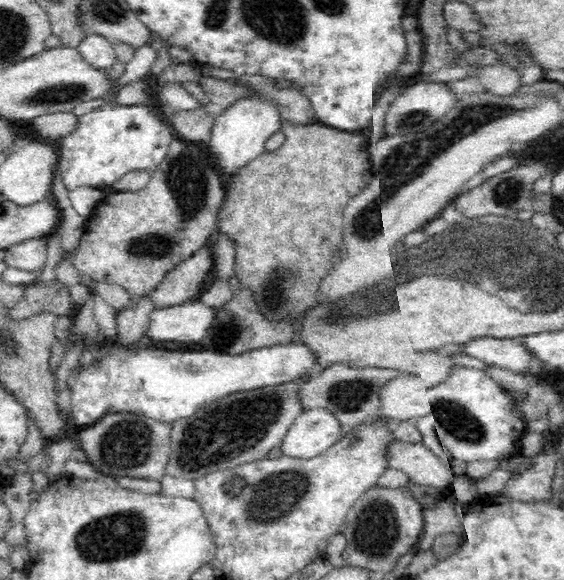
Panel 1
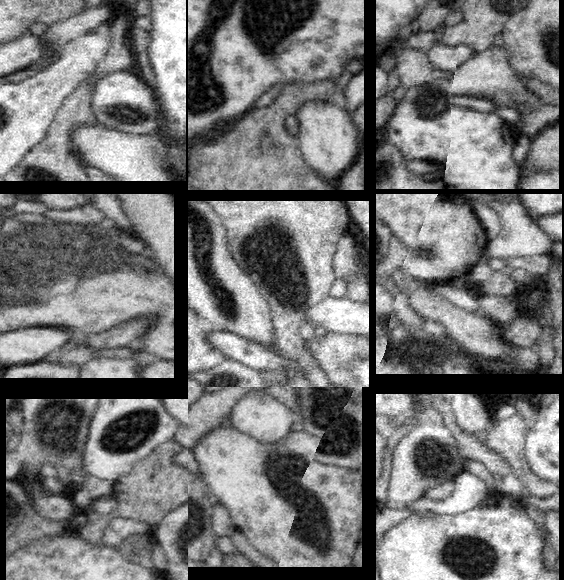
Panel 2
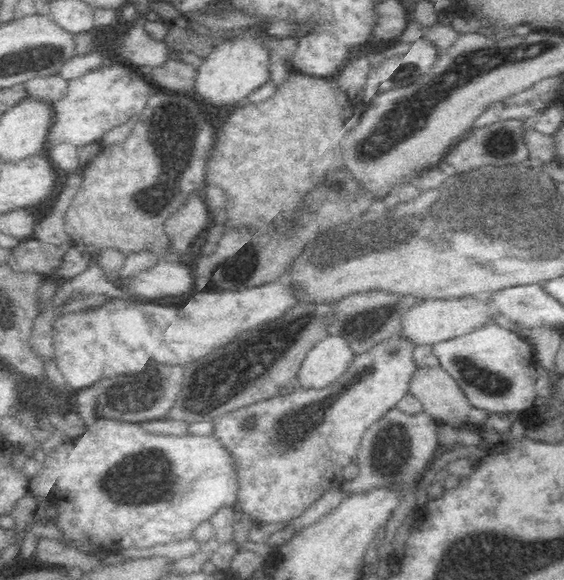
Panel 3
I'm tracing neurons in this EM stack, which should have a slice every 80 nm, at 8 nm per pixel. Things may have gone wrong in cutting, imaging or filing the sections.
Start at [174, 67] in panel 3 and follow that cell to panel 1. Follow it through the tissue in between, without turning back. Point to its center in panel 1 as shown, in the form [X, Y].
[195, 124]

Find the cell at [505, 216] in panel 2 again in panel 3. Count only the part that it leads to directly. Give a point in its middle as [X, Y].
[19, 223]

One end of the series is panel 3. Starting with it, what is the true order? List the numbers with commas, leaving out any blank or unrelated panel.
3, 1, 2

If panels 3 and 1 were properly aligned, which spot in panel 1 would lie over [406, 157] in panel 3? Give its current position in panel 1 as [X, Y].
[406, 200]

